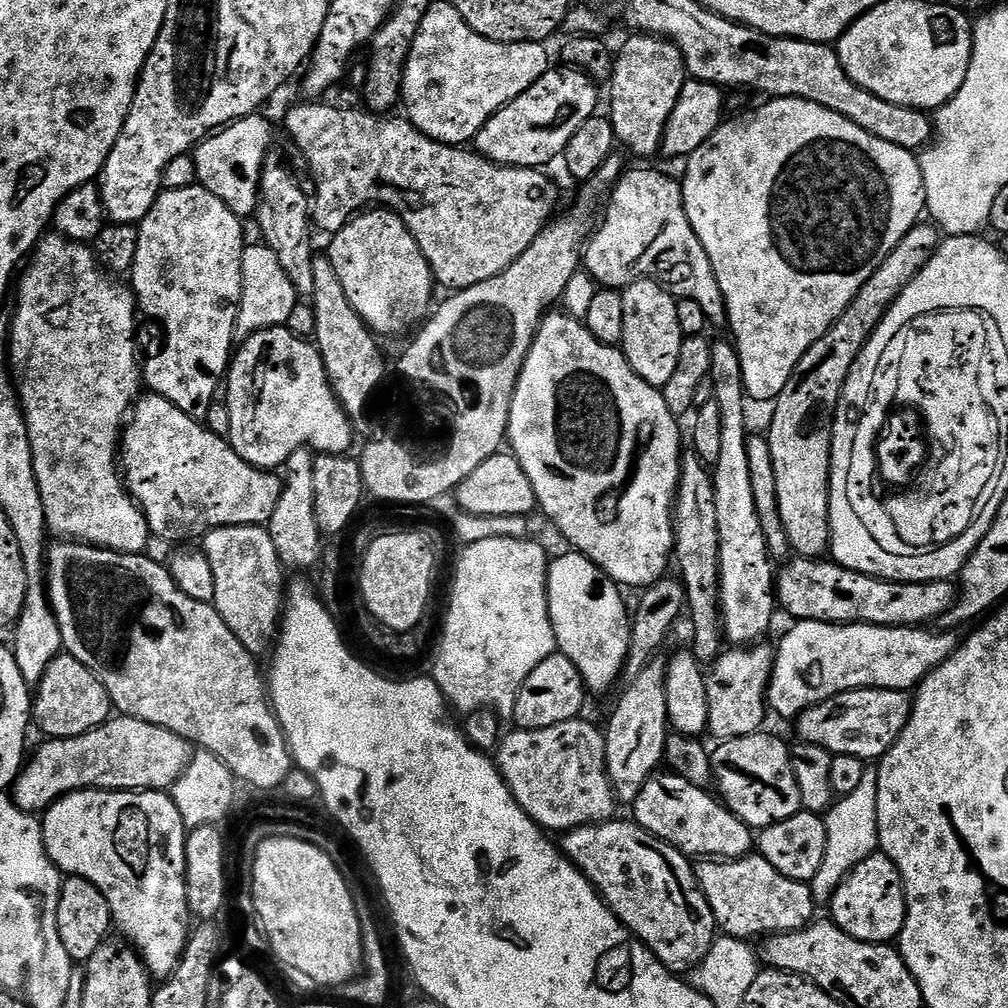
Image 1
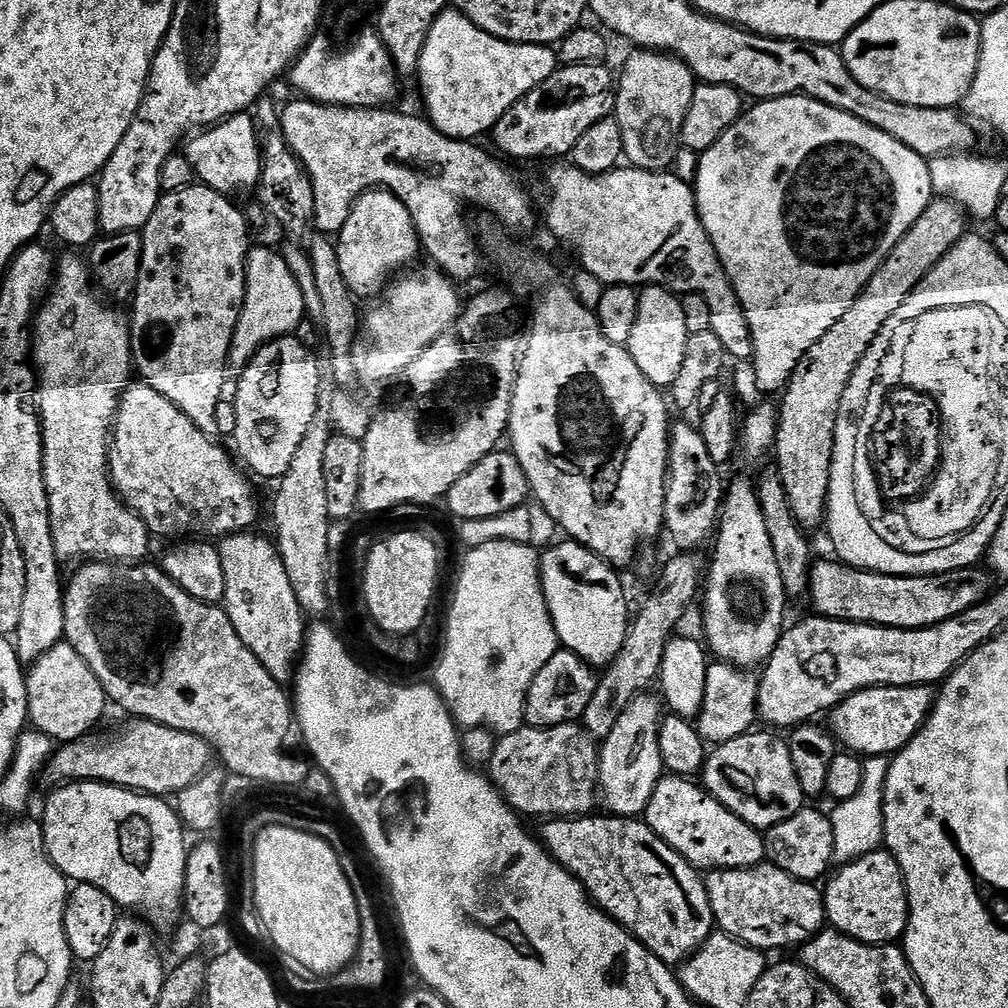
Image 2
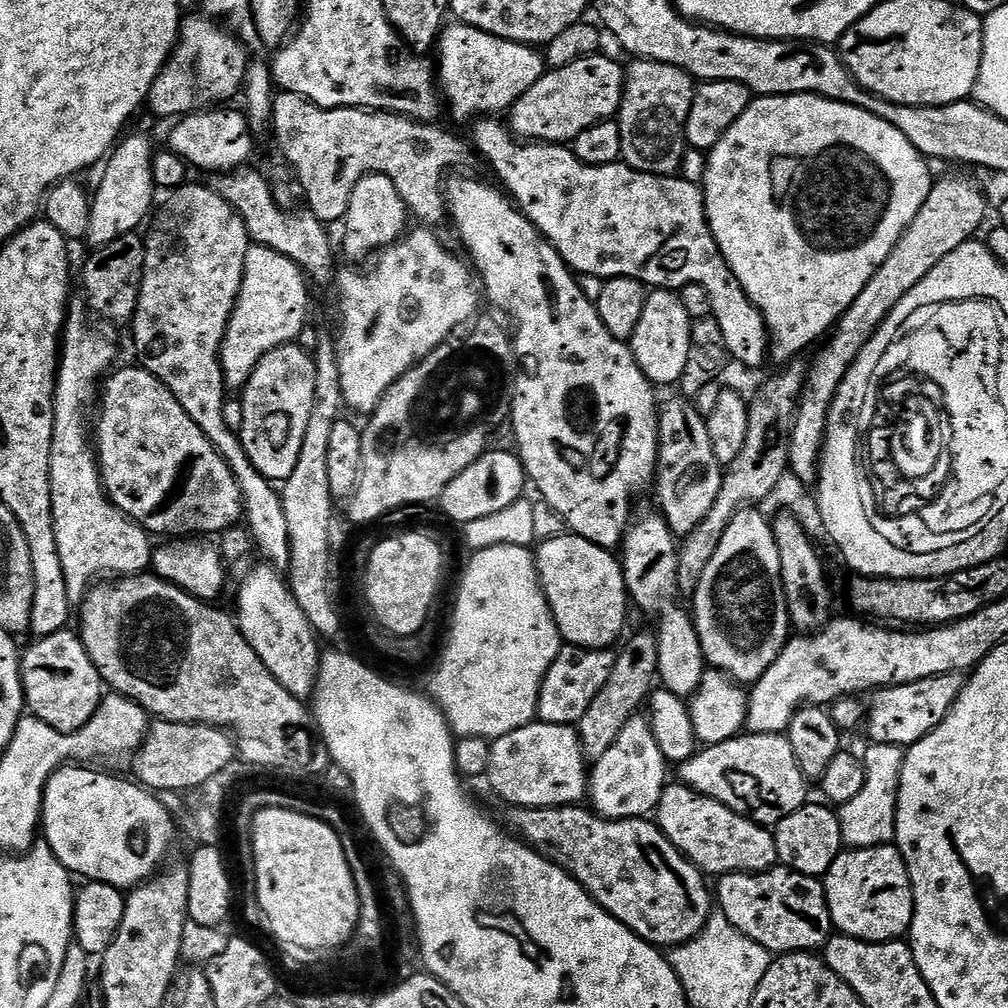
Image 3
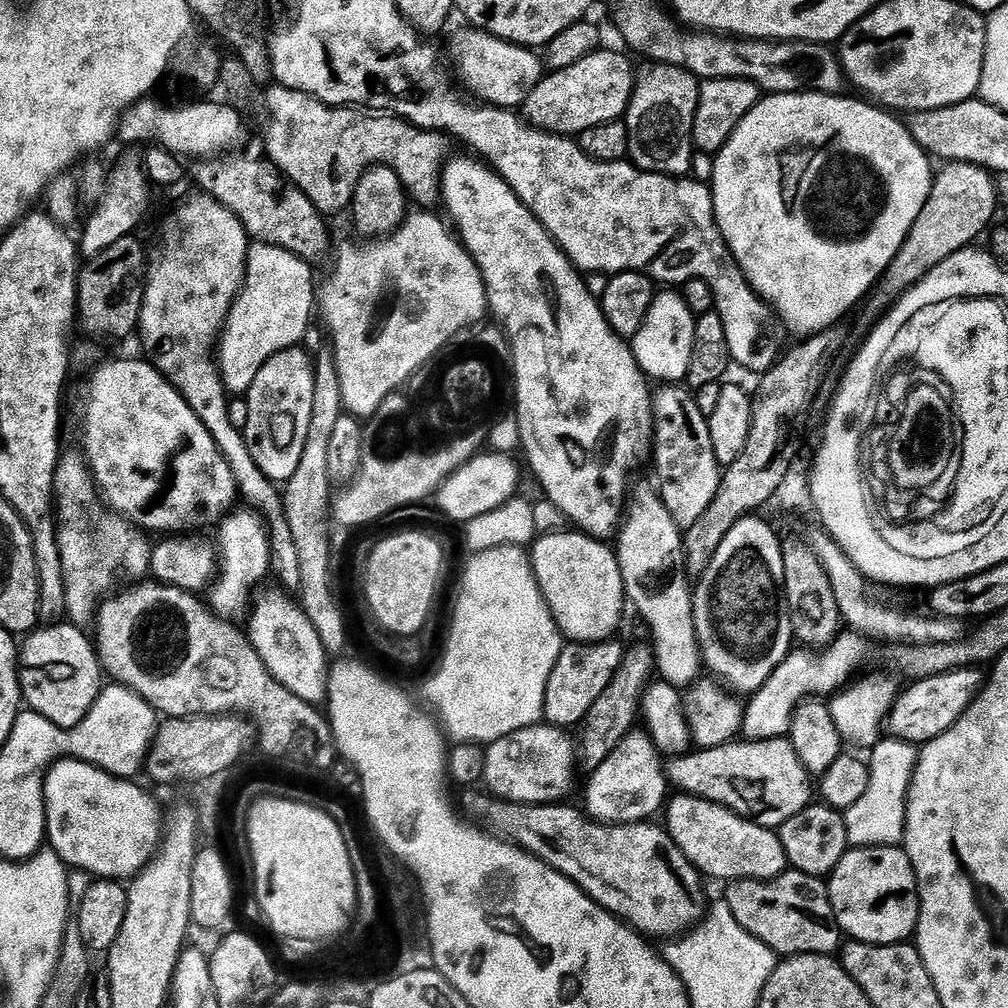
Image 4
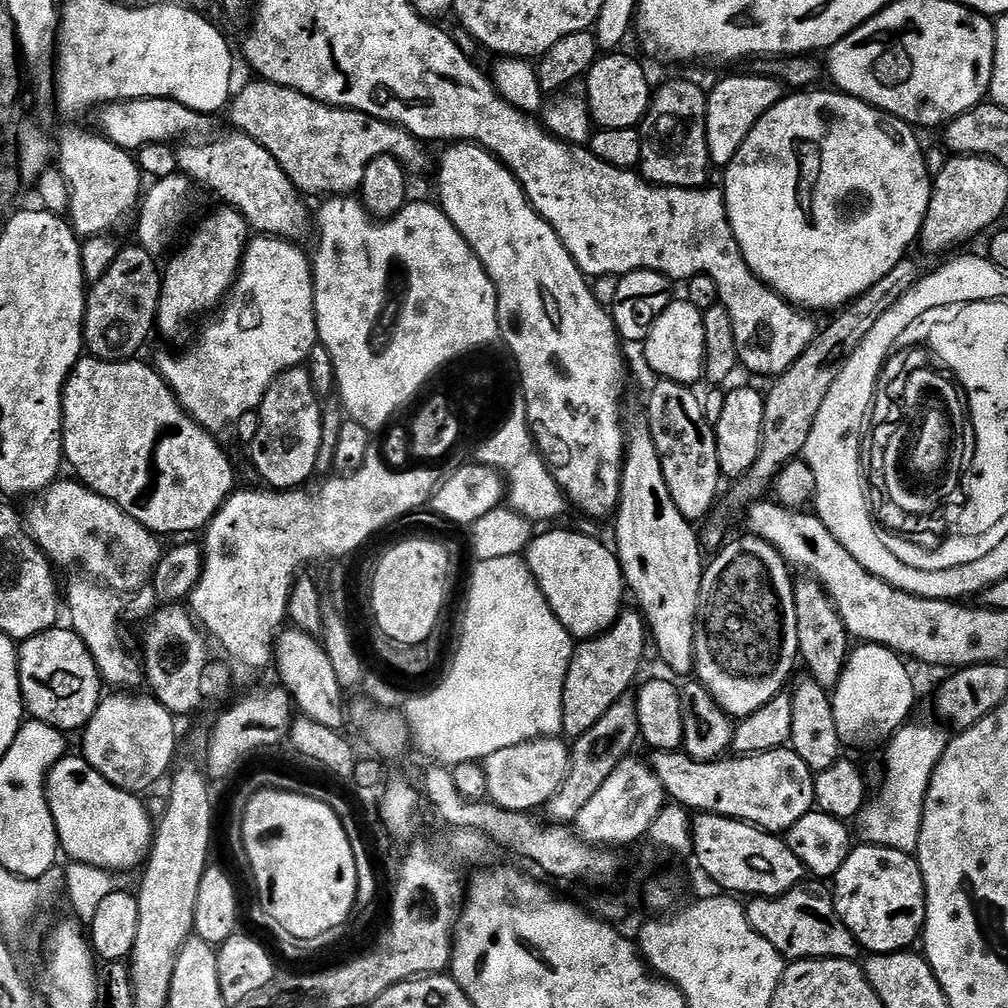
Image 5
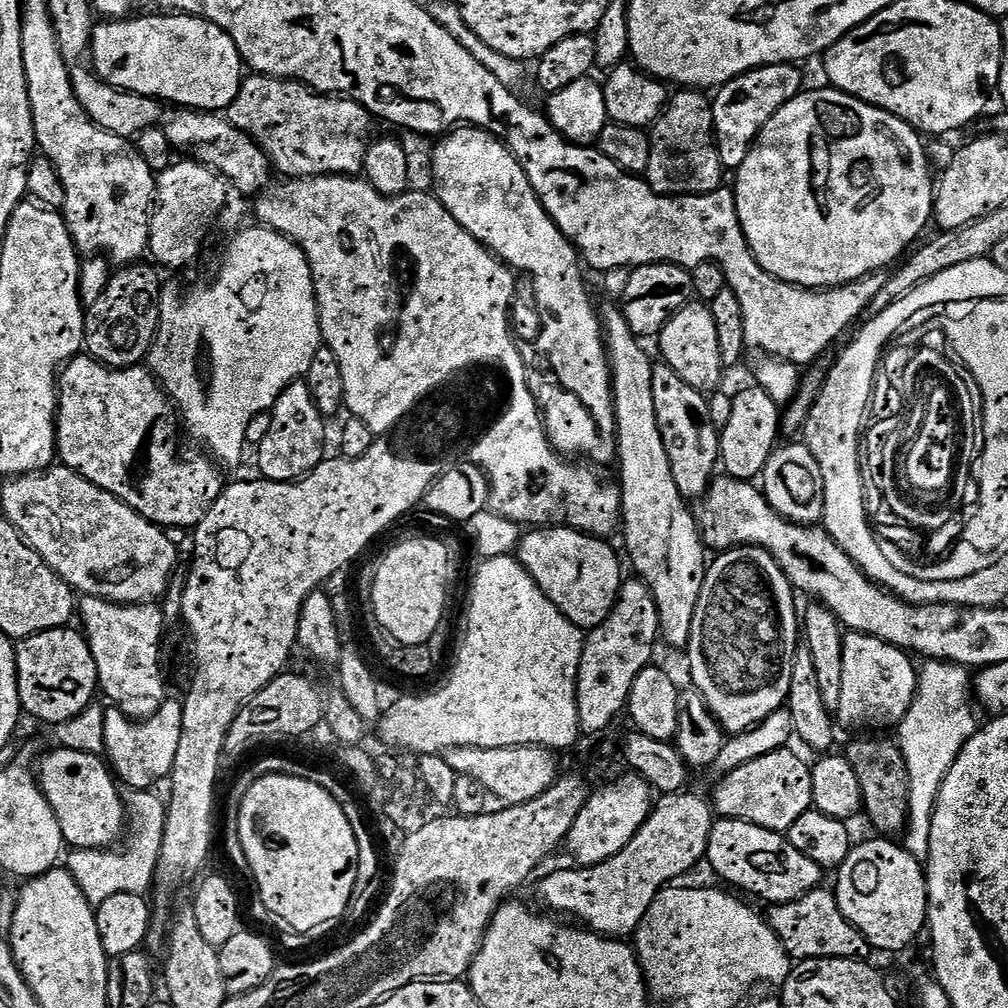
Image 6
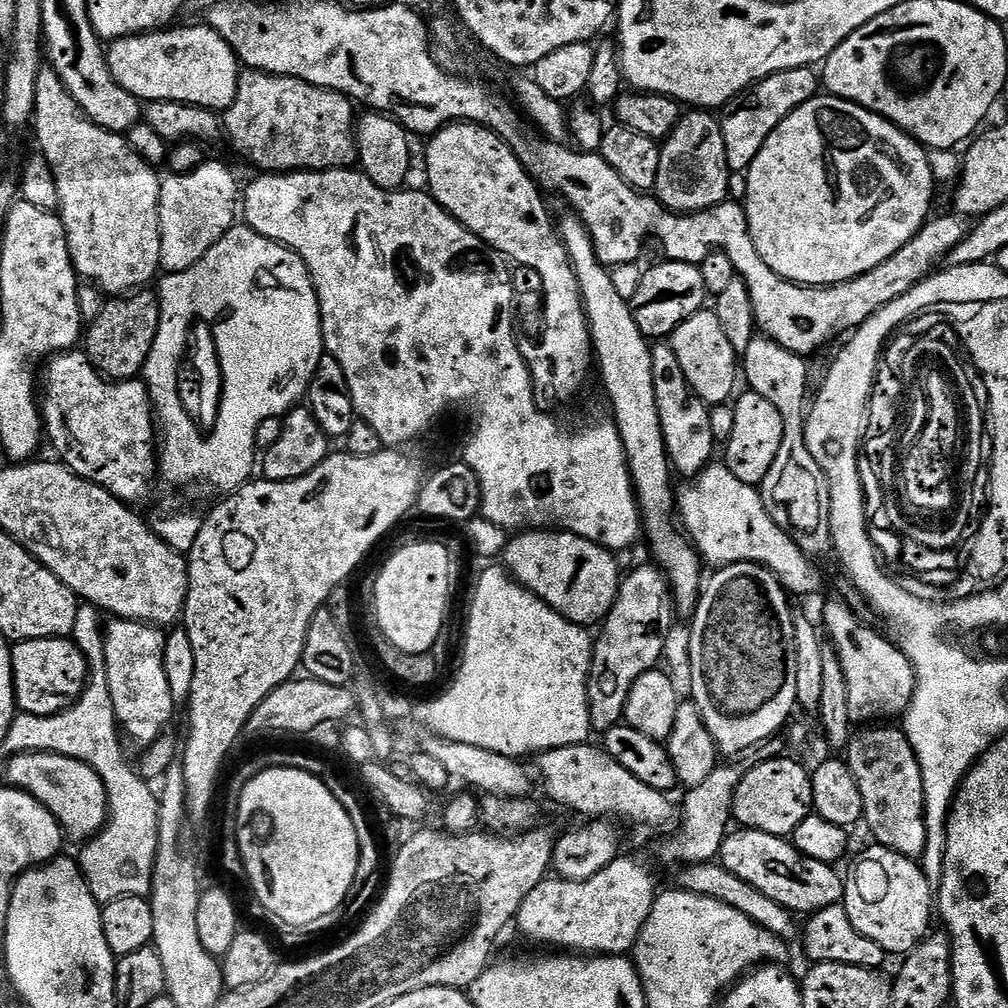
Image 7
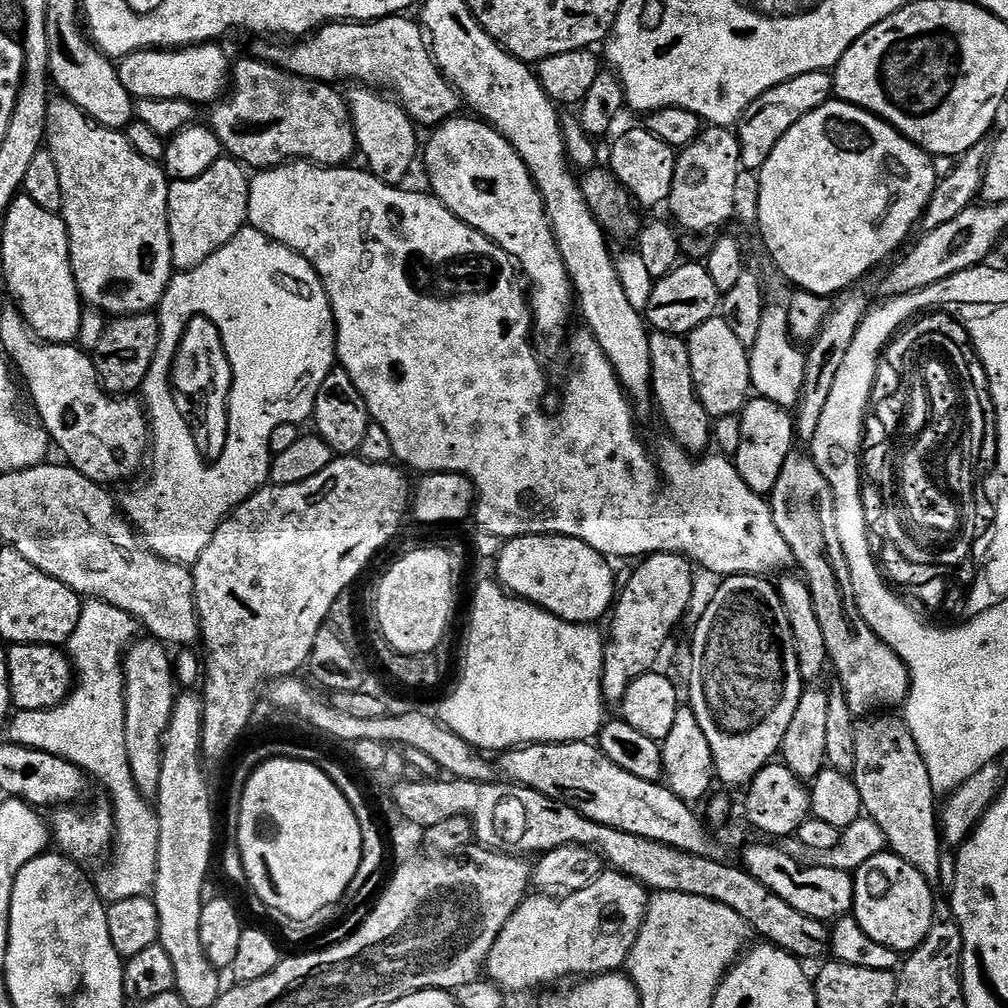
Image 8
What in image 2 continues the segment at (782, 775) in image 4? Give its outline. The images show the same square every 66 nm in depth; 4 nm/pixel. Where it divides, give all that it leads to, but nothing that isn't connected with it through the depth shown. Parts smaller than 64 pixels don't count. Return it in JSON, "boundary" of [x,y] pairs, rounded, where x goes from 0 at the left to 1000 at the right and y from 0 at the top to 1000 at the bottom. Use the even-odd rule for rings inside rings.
{"boundary":[[[747,724],[719,738],[709,739],[698,755],[696,767],[700,785],[751,823],[780,815],[780,812],[792,808],[800,798],[792,768],[788,768],[788,756],[784,756],[781,733],[769,725],[758,725],[762,726]]]}

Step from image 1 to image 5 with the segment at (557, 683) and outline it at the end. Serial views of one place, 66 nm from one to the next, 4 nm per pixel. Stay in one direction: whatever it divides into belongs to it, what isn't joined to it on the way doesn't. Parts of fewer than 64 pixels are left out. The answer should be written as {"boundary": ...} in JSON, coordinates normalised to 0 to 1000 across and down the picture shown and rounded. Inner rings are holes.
{"boundary":[[[616,606],[611,618],[602,623],[596,631],[586,635],[576,635],[570,640],[565,665],[560,678],[558,704],[560,705],[559,729],[570,732],[581,728],[609,696],[624,689],[627,678],[632,678],[631,670],[635,667],[635,658],[639,655],[639,646],[645,643],[645,628],[638,610],[634,606]]]}

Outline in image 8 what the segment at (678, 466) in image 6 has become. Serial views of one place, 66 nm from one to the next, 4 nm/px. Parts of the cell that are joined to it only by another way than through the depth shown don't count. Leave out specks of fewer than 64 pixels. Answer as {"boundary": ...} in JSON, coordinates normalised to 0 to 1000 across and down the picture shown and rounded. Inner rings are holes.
{"boundary":[[[648,328],[643,334],[643,339],[649,405],[655,408],[655,413],[667,432],[664,434],[673,443],[688,450],[697,449],[701,445],[698,443],[706,437],[707,418],[690,390],[682,338],[678,332]]]}

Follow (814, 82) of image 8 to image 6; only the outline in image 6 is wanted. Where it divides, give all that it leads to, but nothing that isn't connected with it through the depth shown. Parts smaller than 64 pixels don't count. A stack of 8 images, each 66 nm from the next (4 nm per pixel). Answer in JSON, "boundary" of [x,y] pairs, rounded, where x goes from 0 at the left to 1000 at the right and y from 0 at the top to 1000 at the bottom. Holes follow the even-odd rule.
{"boundary":[[[765,63],[759,67],[750,67],[718,83],[709,92],[706,116],[712,153],[719,169],[734,167],[760,121],[764,121],[764,117],[768,117],[768,113],[772,113],[780,101],[794,94],[799,83],[798,75],[792,68],[790,63]]]}

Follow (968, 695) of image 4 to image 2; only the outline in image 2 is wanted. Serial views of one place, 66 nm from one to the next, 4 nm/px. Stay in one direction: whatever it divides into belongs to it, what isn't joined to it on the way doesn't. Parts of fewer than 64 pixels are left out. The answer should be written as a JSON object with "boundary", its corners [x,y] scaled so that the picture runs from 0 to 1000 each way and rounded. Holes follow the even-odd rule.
{"boundary":[[[922,680],[887,681],[886,683],[857,683],[837,695],[823,707],[823,725],[842,747],[857,752],[884,751],[894,746],[911,729],[925,708],[930,688]]]}

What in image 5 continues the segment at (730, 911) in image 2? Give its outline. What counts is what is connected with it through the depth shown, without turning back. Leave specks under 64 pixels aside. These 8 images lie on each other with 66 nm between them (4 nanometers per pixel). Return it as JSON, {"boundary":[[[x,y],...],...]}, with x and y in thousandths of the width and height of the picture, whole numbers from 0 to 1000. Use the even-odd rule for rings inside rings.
{"boundary":[[[785,881],[775,889],[751,889],[740,897],[742,914],[776,945],[779,953],[791,952],[849,952],[854,947],[853,936],[831,911],[826,890],[810,881]]]}

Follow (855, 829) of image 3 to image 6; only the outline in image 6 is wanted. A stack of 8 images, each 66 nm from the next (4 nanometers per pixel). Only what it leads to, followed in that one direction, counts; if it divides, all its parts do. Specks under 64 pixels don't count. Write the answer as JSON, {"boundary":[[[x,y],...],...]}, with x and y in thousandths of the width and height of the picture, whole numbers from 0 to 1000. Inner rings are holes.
{"boundary":[[[921,655],[918,660],[918,663],[912,664],[909,690],[905,694],[903,704],[898,708],[895,717],[891,719],[891,727],[893,726],[891,737],[899,752],[901,765],[901,819],[895,829],[895,839],[905,850],[914,855],[921,852],[923,817],[935,776],[942,760],[946,760],[958,736],[970,723],[969,703],[966,701],[966,687],[962,682],[961,664],[953,663],[950,659],[938,659],[936,655]]]}

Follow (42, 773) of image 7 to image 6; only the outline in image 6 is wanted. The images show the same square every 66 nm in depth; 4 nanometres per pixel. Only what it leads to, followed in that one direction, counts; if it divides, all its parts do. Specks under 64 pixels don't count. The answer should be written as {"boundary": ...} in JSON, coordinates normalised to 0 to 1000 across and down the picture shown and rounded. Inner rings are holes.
{"boundary":[[[59,740],[53,743],[49,750],[39,751],[38,775],[39,782],[57,809],[64,838],[71,843],[107,843],[118,838],[125,825],[125,794],[115,783],[117,778],[108,759],[94,746],[78,746]]]}

